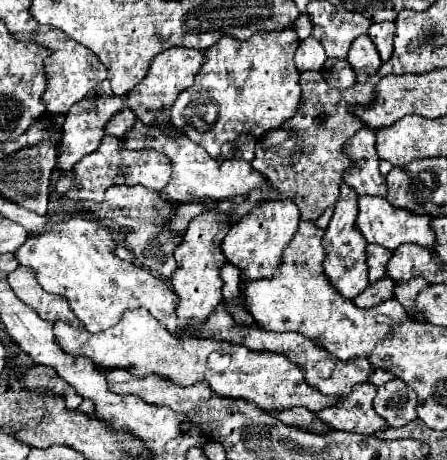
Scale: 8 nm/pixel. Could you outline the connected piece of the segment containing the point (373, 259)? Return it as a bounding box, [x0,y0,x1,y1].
[366,244,392,282]

